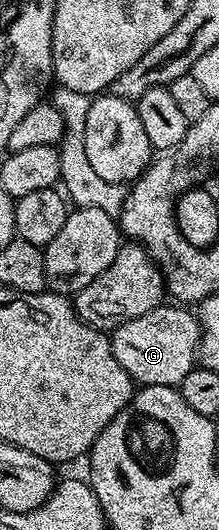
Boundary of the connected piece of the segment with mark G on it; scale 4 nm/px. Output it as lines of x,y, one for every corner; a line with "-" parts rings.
161,304
146,316
129,318
111,331
114,360
126,368
133,383
140,386
179,387
182,380
198,366
200,320
191,309
180,304

